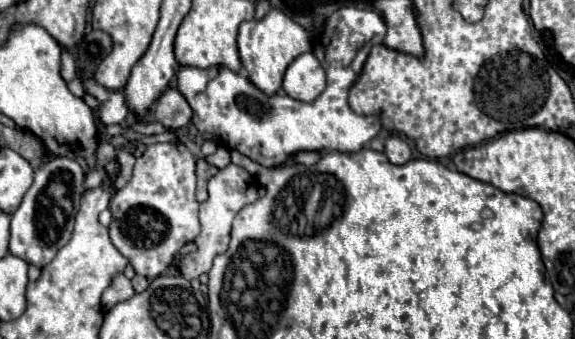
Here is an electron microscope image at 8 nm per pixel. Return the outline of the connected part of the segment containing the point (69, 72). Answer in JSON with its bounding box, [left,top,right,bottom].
[61,45,77,81]

